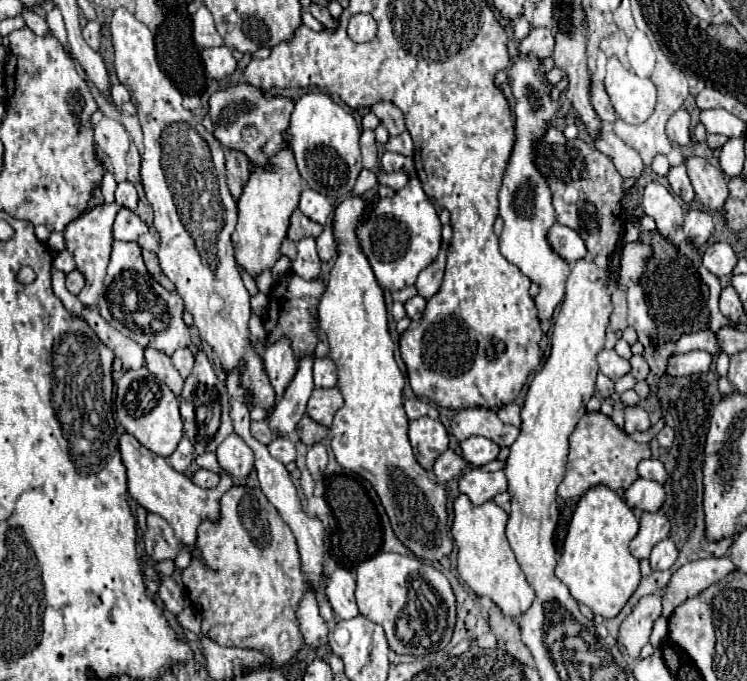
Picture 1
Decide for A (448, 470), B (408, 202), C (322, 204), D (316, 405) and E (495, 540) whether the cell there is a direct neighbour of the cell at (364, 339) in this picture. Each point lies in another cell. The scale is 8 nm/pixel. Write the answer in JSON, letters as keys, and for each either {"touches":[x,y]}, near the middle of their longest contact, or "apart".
{"A":{"touches":[436,479]},"B":{"touches":[364,255]},"C":{"touches":[332,212]},"D":{"touches":[340,407]},"E":{"touches":[451,536]}}

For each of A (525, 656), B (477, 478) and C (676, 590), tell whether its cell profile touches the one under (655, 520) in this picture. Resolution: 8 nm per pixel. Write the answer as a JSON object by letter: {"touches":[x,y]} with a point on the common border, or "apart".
{"A":"apart","B":"apart","C":"apart"}

